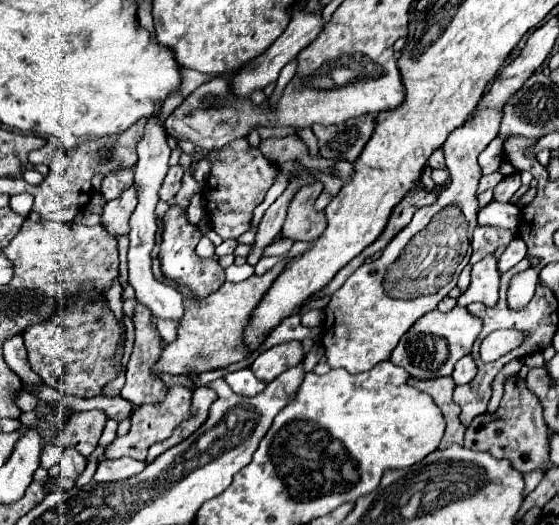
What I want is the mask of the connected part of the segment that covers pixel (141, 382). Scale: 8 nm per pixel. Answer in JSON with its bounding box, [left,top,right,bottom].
[121,303,167,407]

